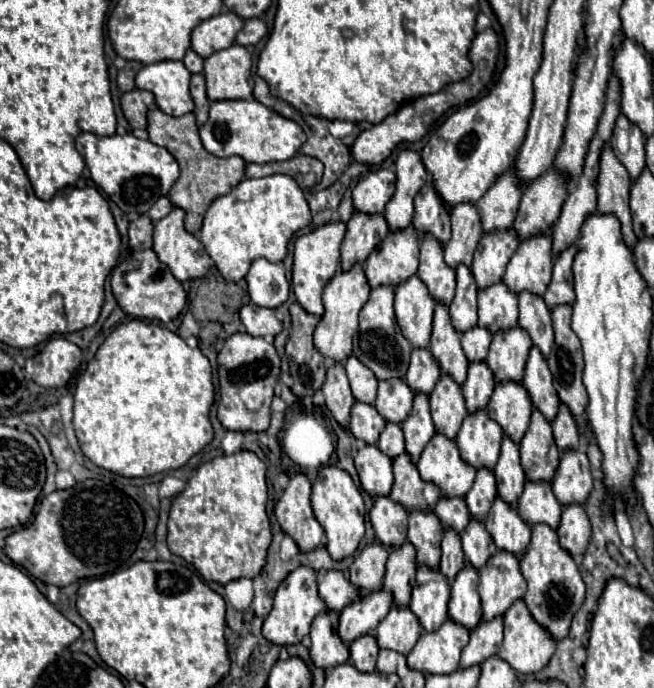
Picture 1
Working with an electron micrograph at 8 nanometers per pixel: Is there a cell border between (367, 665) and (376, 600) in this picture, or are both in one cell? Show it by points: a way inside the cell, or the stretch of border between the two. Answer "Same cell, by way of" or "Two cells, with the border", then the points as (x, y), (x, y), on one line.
Two cells, with the border (348, 644), (351, 644), (353, 641), (355, 641), (355, 639), (358, 639), (363, 635), (375, 633)

